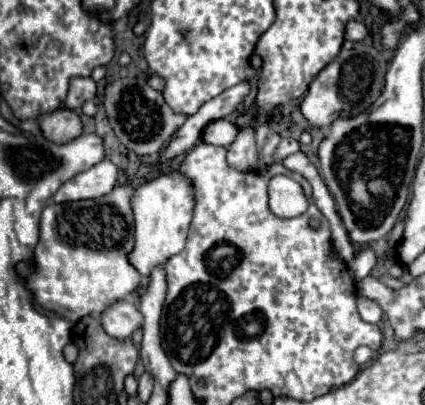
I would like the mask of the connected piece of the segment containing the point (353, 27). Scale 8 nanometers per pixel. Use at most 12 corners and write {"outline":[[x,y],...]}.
{"outline":[[360,20],[346,22],[346,38],[362,40],[368,28]]}

